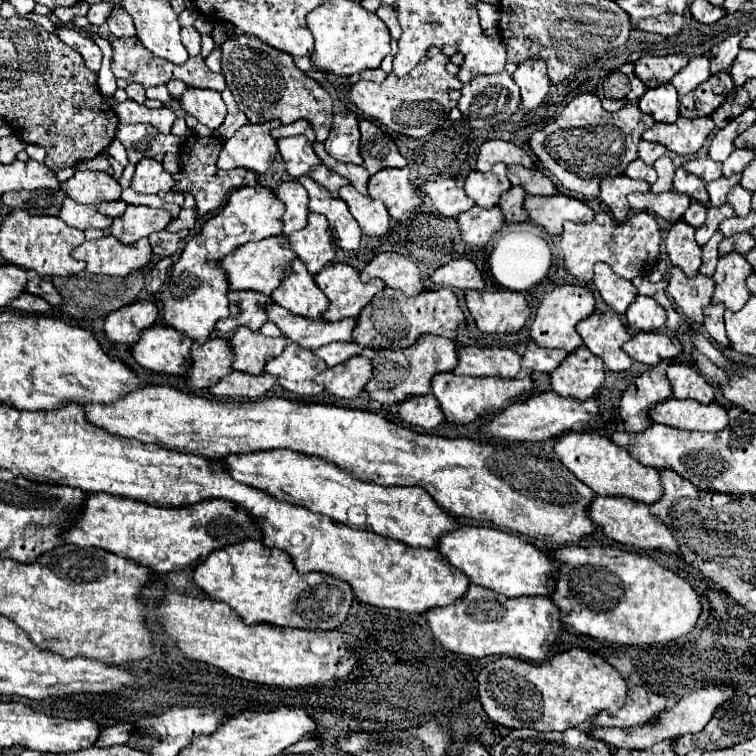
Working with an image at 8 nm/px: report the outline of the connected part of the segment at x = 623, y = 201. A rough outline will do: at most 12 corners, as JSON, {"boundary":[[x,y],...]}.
{"boundary":[[627,175],[603,179],[601,199],[615,223],[631,211],[629,193],[647,193],[649,183]]}

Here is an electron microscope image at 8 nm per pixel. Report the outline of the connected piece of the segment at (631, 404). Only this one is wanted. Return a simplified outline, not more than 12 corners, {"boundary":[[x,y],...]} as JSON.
{"boundary":[[664,364],[637,377],[621,397],[631,433],[645,431],[649,409],[671,397]]}

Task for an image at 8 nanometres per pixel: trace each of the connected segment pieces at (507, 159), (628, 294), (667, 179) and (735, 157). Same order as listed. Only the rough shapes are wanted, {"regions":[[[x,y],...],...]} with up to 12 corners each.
{"regions":[[[509,141],[483,143],[477,169],[505,165],[535,167],[533,159]],[[605,263],[595,265],[593,283],[603,301],[625,313],[637,297],[631,281]],[[669,157],[657,159],[653,165],[657,181],[653,193],[671,191],[675,165]],[[735,149],[723,161],[723,177],[741,173],[755,159],[755,151]]]}

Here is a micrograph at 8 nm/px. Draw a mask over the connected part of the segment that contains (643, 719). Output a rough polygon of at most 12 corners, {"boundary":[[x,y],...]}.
{"boundary":[[629,687],[617,717],[601,713],[597,727],[647,723],[671,701],[647,687]]}

